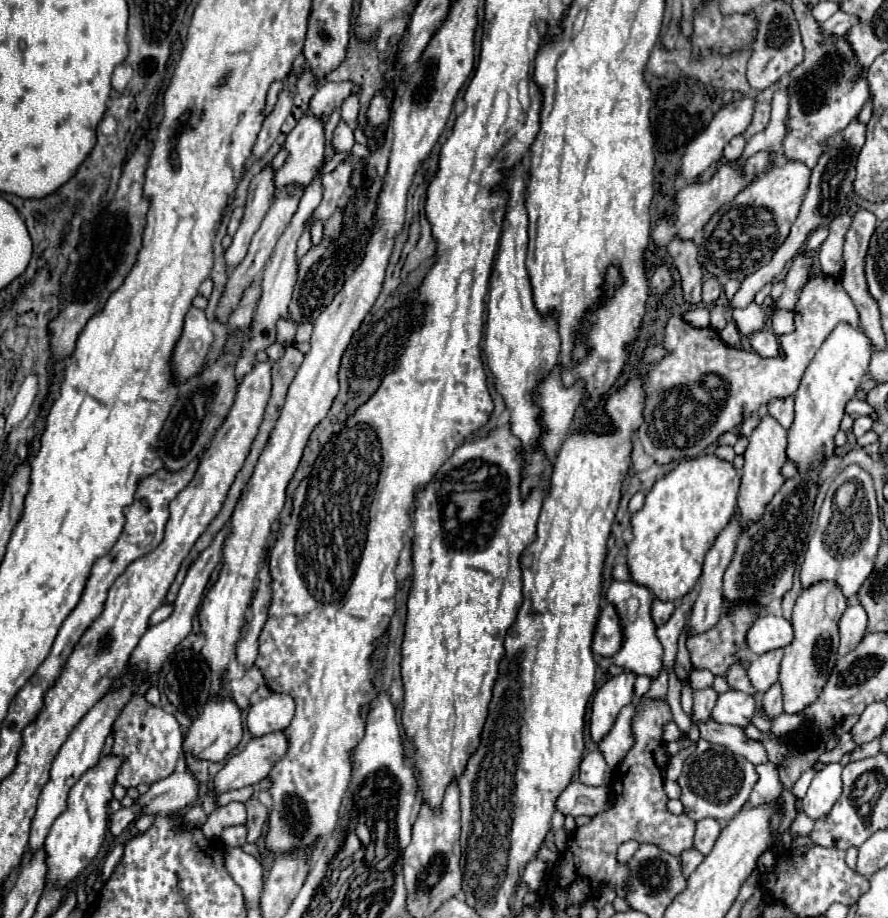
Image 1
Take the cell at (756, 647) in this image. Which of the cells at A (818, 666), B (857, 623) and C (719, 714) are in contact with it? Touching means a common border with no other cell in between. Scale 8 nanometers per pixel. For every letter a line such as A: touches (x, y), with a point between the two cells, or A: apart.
A: touches (792, 635)
B: apart
C: apart

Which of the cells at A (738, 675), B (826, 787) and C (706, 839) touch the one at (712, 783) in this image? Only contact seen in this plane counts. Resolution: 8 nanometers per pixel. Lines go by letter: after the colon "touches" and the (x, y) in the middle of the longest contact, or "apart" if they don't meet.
A: apart
B: apart
C: touches (710, 817)

